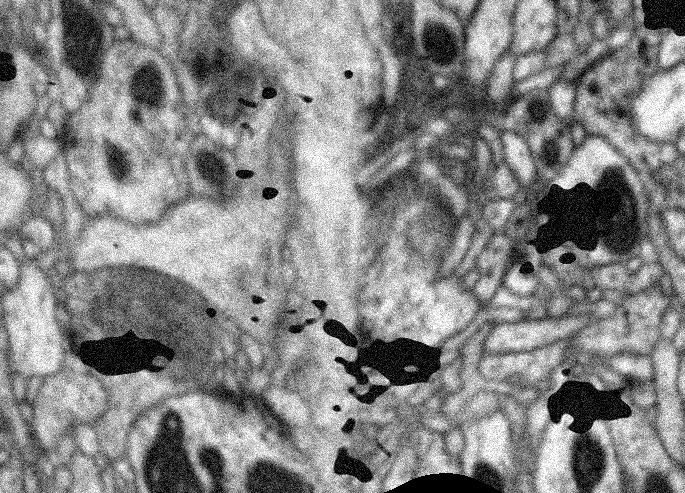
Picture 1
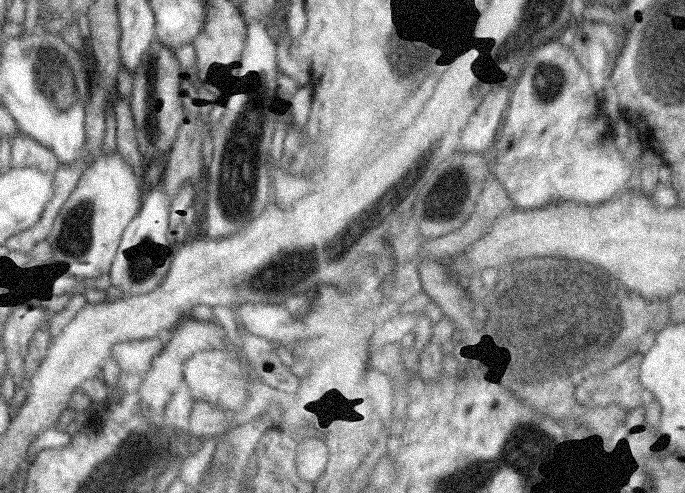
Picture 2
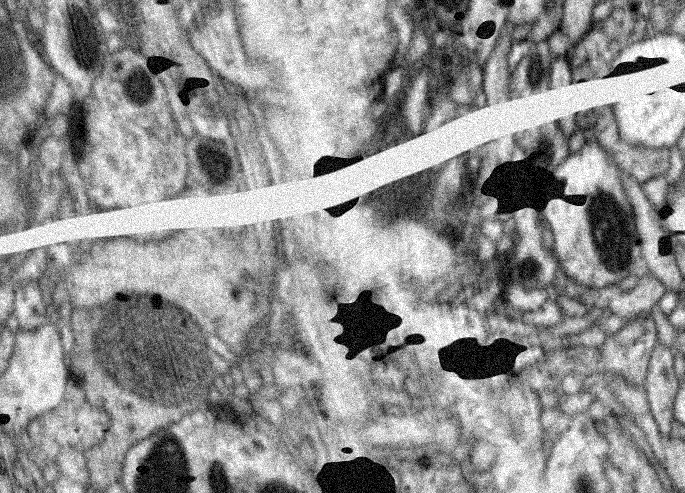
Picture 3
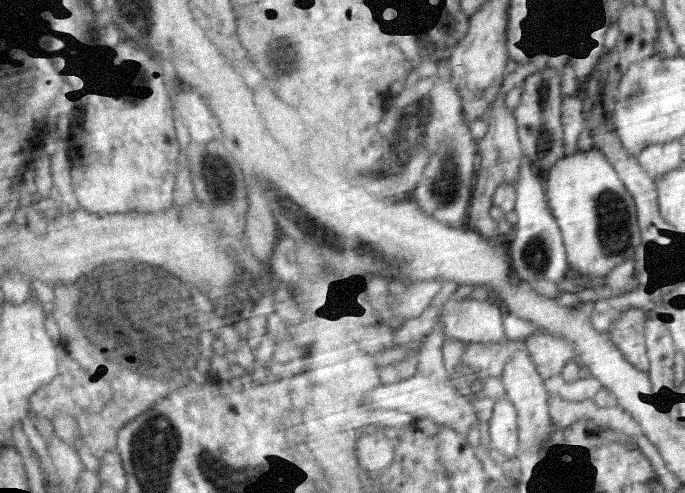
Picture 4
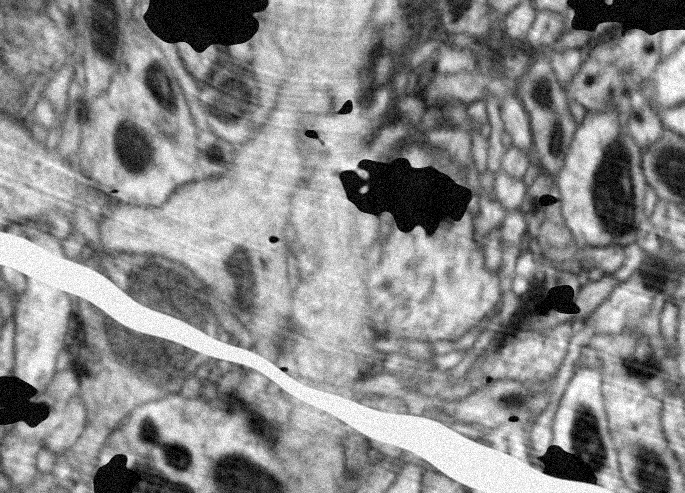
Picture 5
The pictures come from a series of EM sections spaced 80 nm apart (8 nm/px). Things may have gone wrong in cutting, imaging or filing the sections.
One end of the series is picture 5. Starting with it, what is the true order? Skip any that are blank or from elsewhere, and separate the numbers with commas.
5, 1, 3, 4, 2

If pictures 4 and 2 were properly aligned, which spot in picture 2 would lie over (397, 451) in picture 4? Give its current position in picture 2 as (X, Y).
(290, 451)

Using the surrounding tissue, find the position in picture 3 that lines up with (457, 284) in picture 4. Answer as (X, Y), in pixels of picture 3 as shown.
(446, 295)

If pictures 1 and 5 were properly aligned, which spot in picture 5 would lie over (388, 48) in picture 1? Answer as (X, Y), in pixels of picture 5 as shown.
(397, 15)

